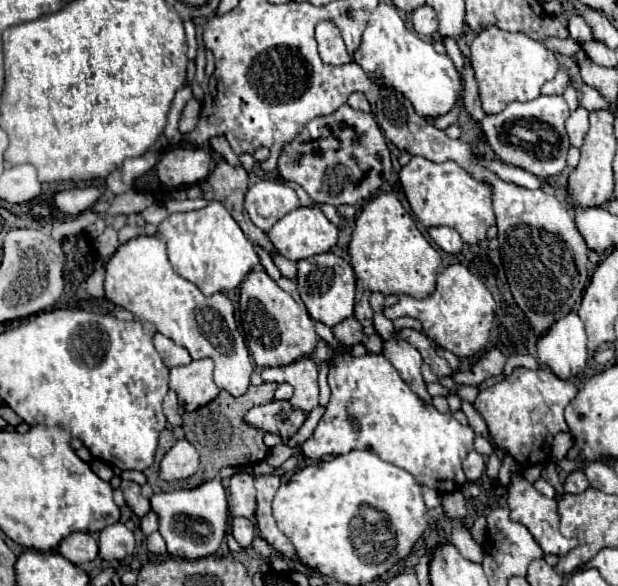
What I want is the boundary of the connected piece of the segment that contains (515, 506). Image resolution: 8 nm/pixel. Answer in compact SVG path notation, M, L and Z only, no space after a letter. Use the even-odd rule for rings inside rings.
M512 473L510 485L508 485L508 507L510 507L510 519L528 527L528 531L532 533L536 543L542 547L544 555L566 555L570 549L574 549L578 545L576 539L566 539L560 533L560 519L558 519L558 503L556 503L556 499L544 497L520 473Z

